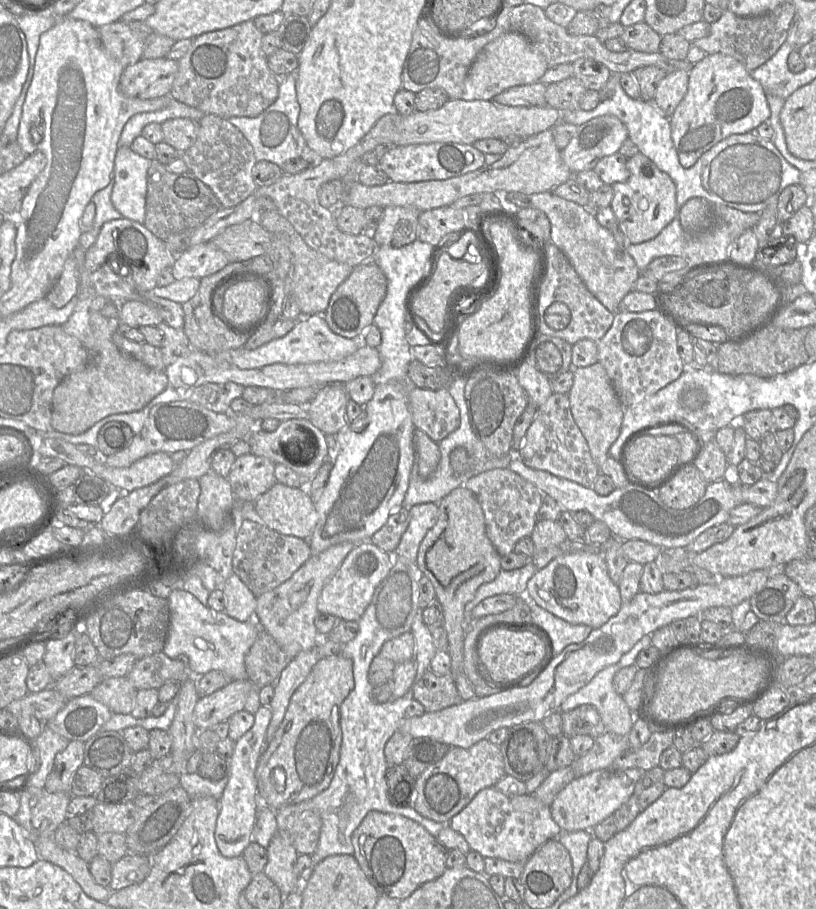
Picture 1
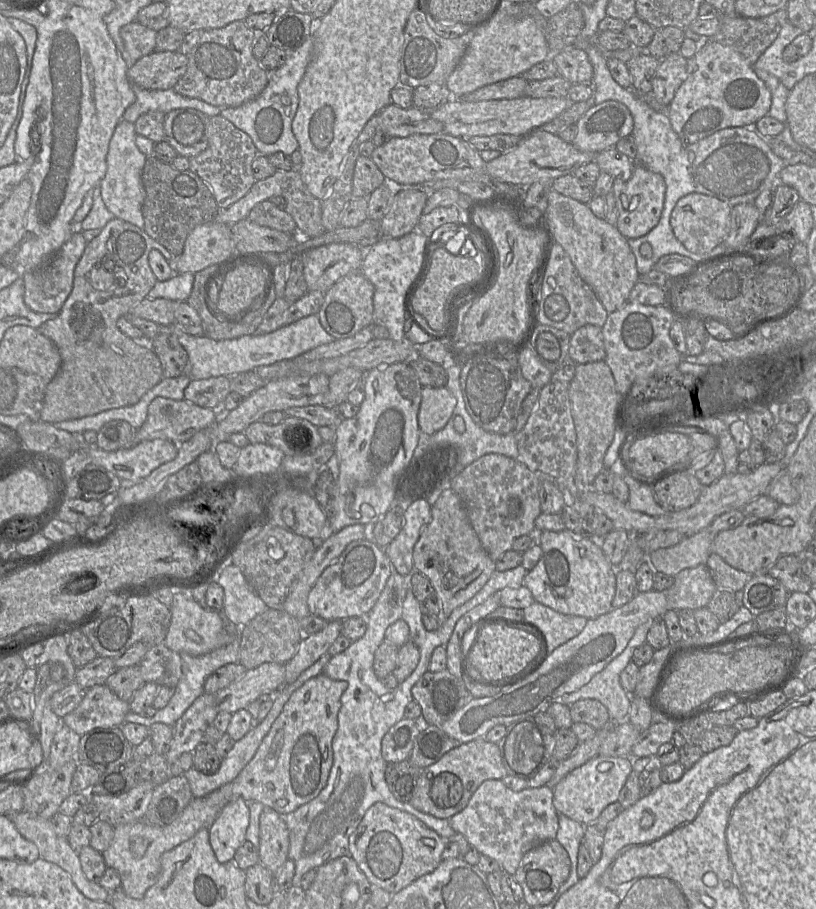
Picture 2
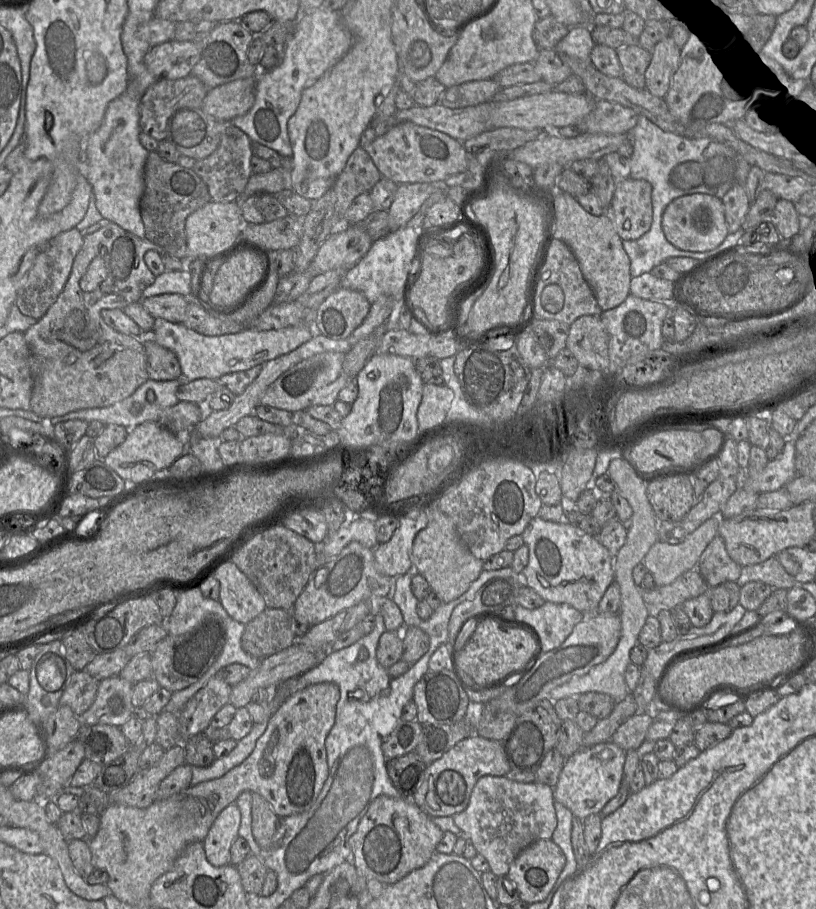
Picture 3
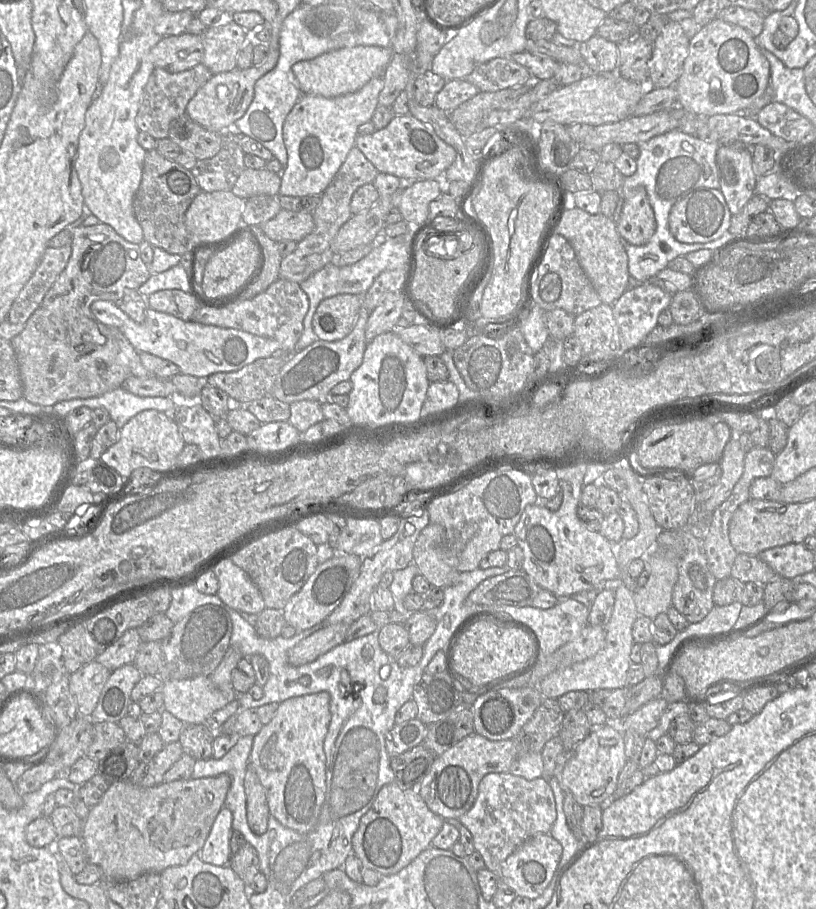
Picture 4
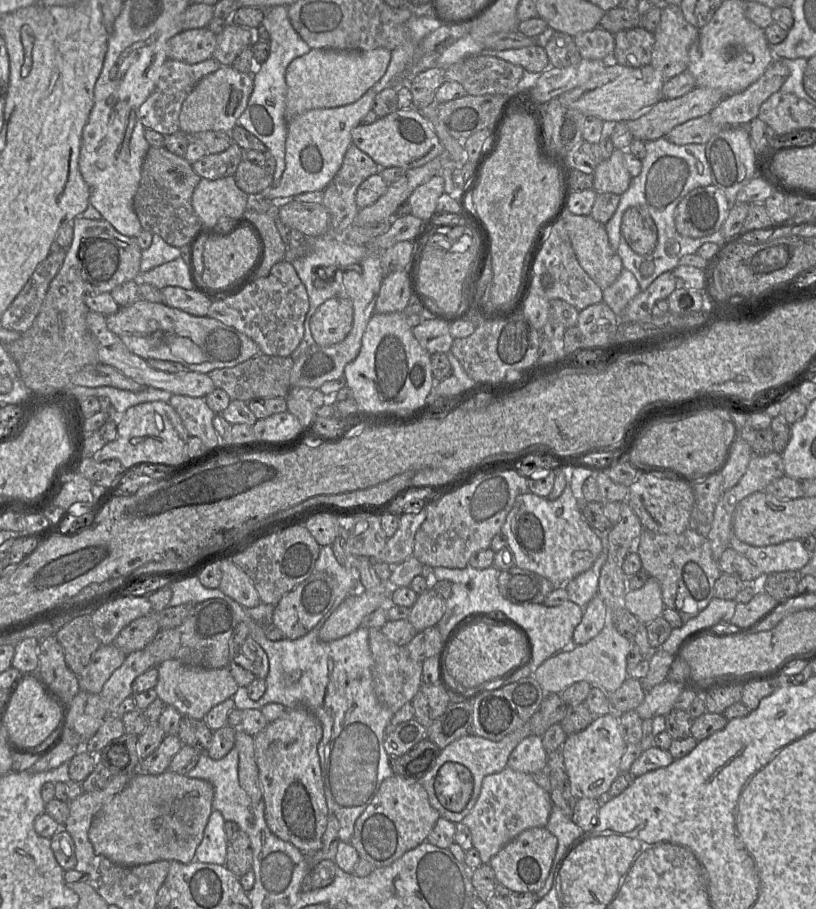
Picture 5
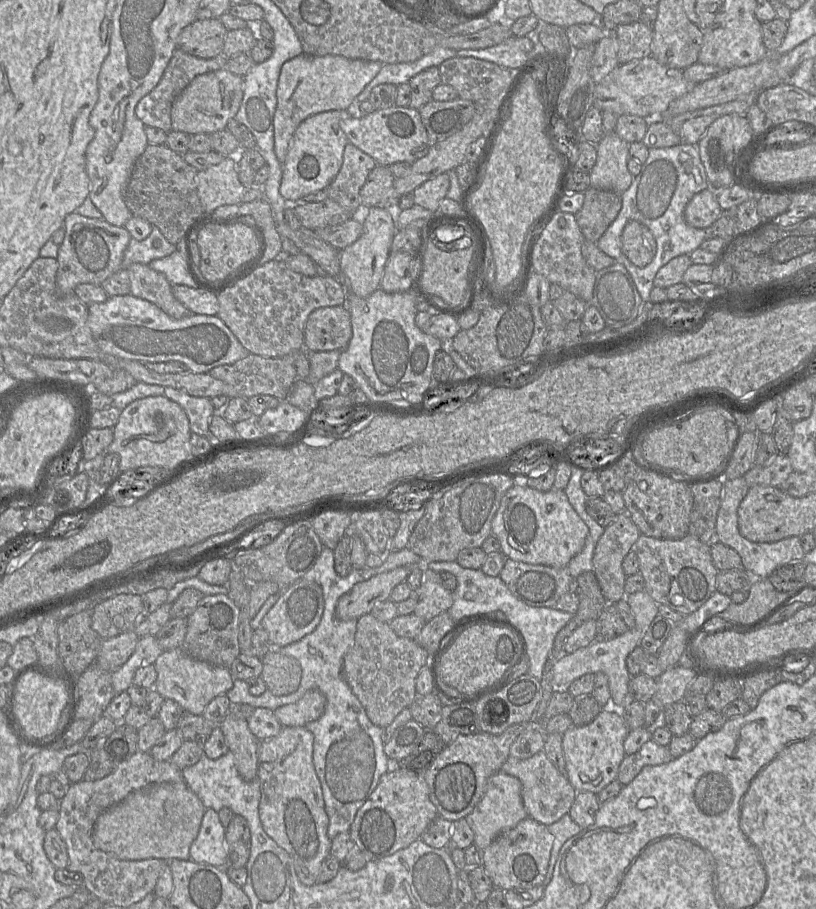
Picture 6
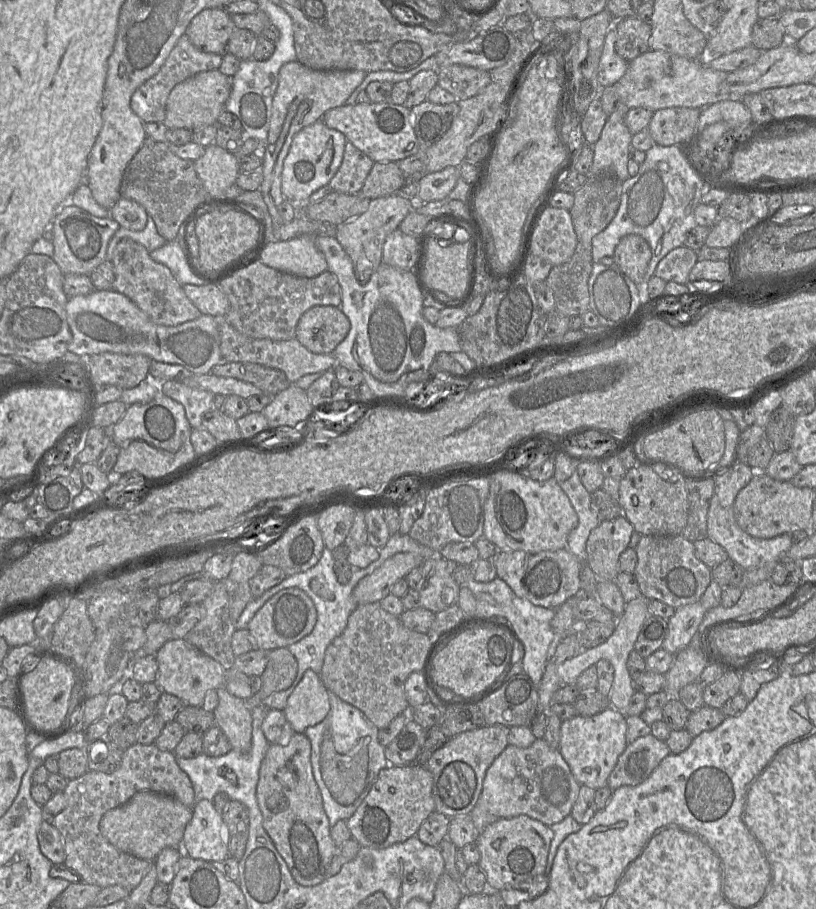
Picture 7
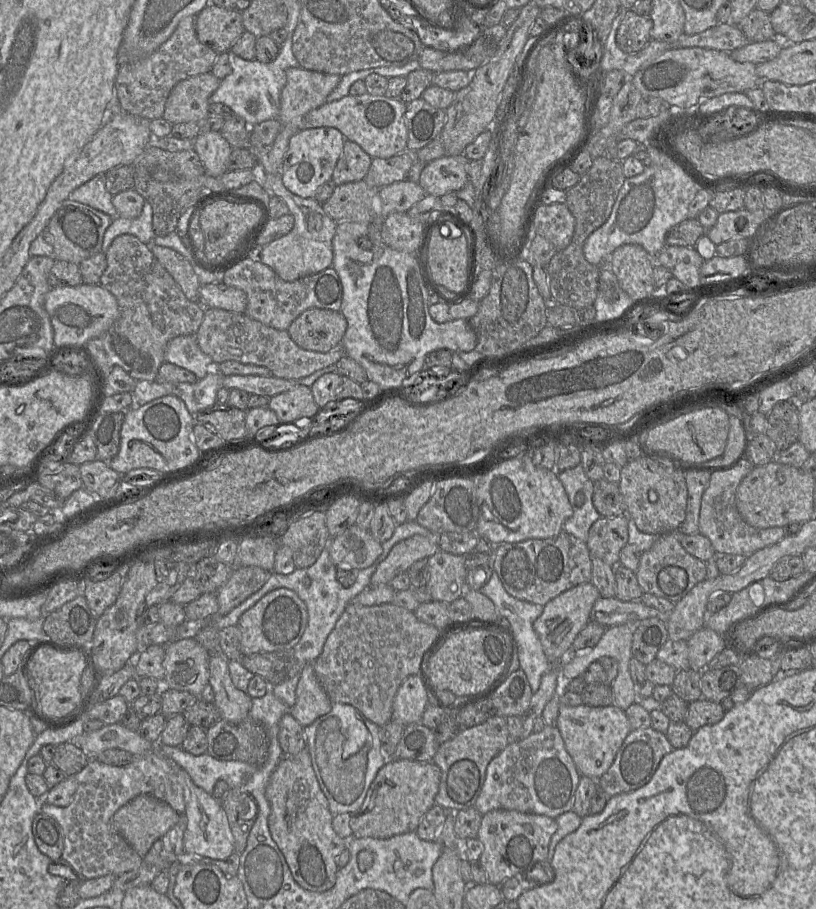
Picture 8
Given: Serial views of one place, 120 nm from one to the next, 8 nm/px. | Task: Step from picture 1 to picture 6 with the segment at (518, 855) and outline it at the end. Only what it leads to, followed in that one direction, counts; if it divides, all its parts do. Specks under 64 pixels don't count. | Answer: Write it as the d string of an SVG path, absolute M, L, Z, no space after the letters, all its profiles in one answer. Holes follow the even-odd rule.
M502 770L493 774L487 782L486 791L474 810L464 819L474 832L474 845L481 851L503 831L515 827L521 820L528 817L521 796L521 781Z

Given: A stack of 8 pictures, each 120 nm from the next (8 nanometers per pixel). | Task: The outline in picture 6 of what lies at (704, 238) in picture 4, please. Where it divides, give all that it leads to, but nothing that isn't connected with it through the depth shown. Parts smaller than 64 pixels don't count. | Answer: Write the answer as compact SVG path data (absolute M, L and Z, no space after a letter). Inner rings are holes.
M707 188L695 194L684 209L684 219L692 227L706 229L722 214L712 188Z

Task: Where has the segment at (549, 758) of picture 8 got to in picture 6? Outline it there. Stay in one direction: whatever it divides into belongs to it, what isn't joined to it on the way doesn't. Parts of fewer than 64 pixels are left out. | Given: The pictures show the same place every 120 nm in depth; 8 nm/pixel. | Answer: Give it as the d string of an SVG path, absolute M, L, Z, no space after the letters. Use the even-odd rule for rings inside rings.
M544 750L527 759L509 756L500 770L521 781L521 796L528 817L545 825L550 825L569 813L578 793L566 775L561 773L548 759Z

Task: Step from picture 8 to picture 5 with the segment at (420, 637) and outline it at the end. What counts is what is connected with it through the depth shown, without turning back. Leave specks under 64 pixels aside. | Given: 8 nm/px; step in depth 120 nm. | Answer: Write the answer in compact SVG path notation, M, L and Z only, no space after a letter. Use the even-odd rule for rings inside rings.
M378 628L369 629L369 648L373 658L373 690L377 700L396 713L406 703L411 703L420 689L422 663L413 660L405 646L390 641Z

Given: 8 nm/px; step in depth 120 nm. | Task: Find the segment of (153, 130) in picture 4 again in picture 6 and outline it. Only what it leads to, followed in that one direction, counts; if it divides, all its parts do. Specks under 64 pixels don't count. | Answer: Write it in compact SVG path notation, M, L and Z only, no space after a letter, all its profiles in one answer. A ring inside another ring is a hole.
M176 47L158 84L137 103L135 108L136 116L145 126L157 127L168 133L172 130L171 108L176 97L197 75L223 69L227 60L222 54L210 59L198 58Z

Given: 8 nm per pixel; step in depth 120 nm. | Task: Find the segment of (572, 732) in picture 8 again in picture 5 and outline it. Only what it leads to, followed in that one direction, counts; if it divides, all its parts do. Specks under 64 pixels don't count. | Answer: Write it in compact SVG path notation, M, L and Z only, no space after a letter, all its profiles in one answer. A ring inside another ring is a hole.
M612 714L595 717L584 730L568 735L561 747L563 761L570 781L571 792L577 798L603 801L620 774L620 761L626 749L619 717Z

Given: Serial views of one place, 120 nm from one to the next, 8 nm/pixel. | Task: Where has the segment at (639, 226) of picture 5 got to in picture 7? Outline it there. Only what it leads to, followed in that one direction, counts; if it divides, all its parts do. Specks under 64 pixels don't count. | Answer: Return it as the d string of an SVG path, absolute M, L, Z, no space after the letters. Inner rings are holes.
M628 234L617 244L612 259L628 278L640 284L651 260L651 249L642 236Z

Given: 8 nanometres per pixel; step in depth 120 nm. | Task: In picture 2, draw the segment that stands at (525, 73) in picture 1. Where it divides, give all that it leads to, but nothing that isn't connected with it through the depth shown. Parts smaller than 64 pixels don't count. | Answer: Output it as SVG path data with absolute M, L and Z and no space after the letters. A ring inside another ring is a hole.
M505 1L491 21L474 32L459 64L444 85L453 97L460 97L483 86L521 76L548 58L550 50L544 34L528 13L526 4Z

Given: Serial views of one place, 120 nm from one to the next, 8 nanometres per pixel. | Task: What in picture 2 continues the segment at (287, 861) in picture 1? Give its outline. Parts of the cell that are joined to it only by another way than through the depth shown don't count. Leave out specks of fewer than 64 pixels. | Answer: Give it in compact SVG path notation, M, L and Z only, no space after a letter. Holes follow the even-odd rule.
M264 807L259 827L259 863L275 874L289 860L289 829L284 816L270 807Z

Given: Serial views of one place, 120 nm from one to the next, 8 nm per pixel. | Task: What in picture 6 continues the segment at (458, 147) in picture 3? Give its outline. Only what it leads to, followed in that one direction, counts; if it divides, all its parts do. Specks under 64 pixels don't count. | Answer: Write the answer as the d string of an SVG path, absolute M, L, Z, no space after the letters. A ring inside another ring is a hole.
M392 106L376 109L363 117L350 116L340 121L350 143L371 156L377 165L390 166L396 162L413 163L425 156L433 144L421 121L419 111L411 107Z

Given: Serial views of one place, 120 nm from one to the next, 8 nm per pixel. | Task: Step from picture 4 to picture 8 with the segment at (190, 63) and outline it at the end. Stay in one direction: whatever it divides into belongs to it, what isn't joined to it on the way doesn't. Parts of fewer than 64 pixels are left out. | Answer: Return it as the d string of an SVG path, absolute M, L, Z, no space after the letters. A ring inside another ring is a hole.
M209 3L195 16L198 40L217 53L228 52L245 31L242 13Z

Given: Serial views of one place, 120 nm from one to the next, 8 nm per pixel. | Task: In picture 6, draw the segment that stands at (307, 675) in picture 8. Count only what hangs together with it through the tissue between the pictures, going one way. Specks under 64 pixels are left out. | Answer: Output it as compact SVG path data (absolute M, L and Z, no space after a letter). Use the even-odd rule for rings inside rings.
M310 689L299 701L278 707L274 714L283 727L305 726L319 719L325 707L326 697L318 689Z

